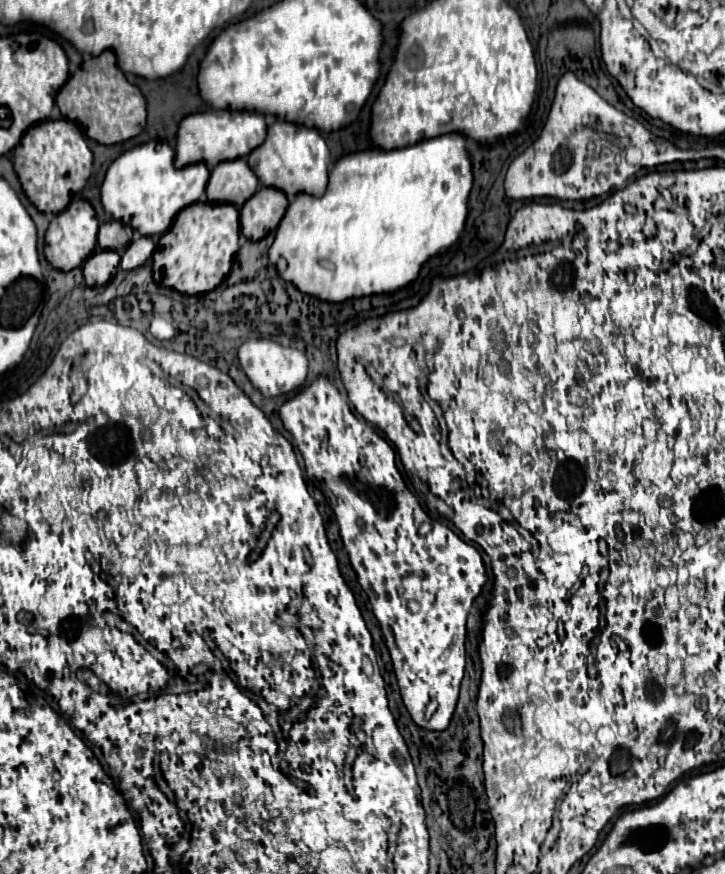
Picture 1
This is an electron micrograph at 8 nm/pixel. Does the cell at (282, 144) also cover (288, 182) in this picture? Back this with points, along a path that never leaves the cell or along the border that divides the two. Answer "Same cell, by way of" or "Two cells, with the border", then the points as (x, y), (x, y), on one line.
Same cell, by way of (296, 178)

